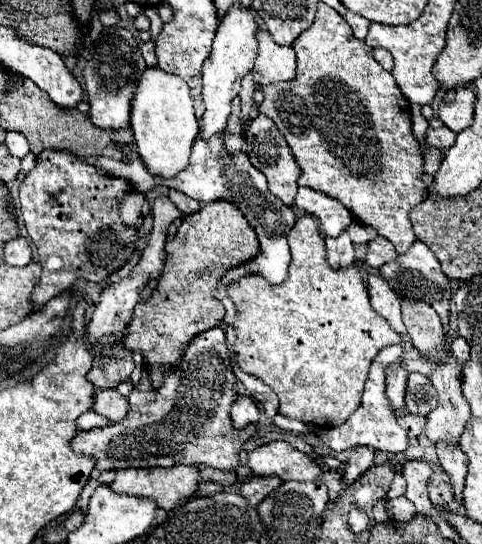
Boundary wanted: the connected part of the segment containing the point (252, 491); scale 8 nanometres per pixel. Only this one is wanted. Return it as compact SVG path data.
M253 476L239 484L239 494L255 508L263 498L267 498L281 484L279 476Z

